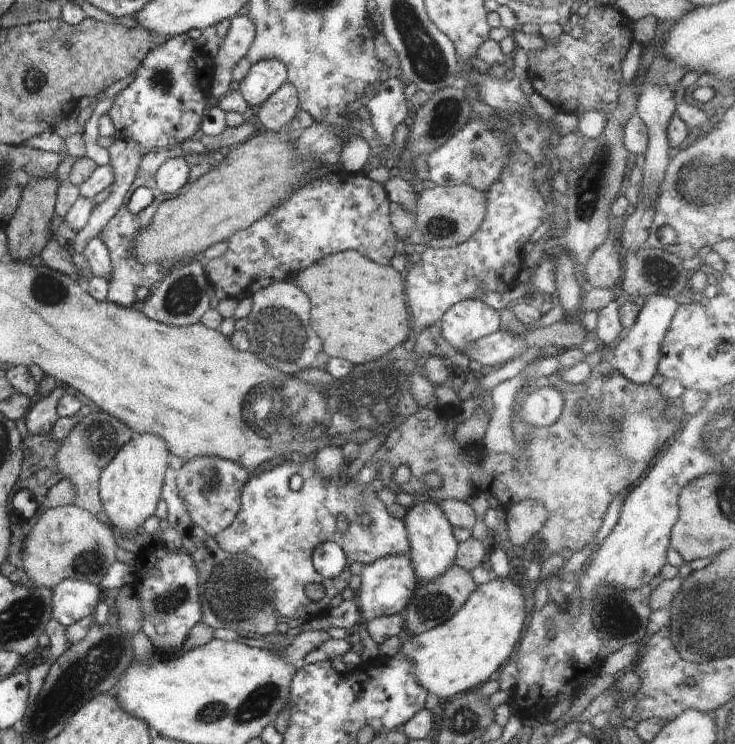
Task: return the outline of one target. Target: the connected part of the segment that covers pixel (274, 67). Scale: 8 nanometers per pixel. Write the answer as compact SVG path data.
M266 59L253 64L239 82L239 91L249 106L261 105L287 80L286 66L280 60Z

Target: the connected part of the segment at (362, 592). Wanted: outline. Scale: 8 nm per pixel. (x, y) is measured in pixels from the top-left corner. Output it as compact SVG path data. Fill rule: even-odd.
M385 556L376 562L359 567L357 570L361 575L361 584L359 590L355 592L355 601L360 609L360 623L362 625L370 622L372 618L404 612L418 584L409 557Z

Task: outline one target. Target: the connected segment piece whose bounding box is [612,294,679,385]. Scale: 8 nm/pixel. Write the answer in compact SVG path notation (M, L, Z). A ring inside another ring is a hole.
M662 294L648 297L643 307L640 307L630 332L612 349L614 352L612 361L614 369L636 384L645 385L650 383L650 380L657 372L664 335L678 307L679 304L672 297Z

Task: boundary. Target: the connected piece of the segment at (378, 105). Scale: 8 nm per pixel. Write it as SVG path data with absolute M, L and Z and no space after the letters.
M396 76L389 77L381 82L379 89L367 103L376 136L386 147L394 140L396 126L409 121L408 101L403 91L404 83L405 80L400 80Z

